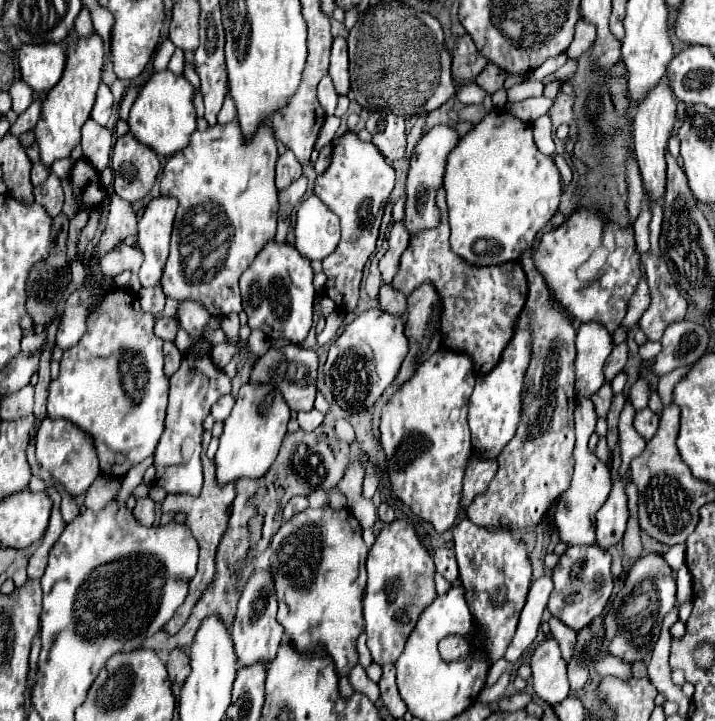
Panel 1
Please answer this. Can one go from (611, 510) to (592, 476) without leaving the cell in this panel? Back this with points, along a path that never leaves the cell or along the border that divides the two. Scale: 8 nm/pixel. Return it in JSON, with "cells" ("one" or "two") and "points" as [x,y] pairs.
{"cells":"two","points":[[597,544],[595,516],[600,507],[608,500],[613,481]]}

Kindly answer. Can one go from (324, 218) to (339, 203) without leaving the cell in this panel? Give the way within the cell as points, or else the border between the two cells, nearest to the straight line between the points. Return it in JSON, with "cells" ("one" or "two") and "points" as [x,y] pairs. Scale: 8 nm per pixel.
{"cells":"two","points":[[314,194],[318,195],[324,202],[324,205],[327,205],[328,209],[331,209],[338,216],[341,227],[340,241]]}

